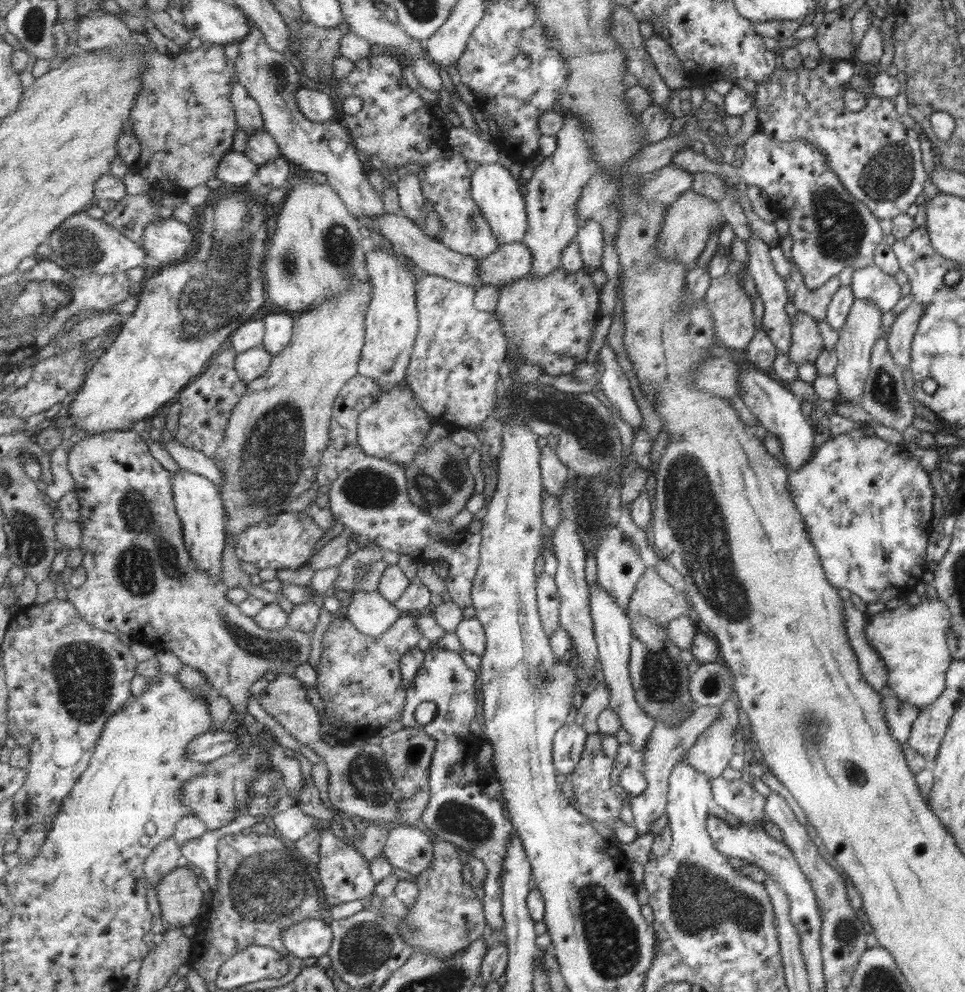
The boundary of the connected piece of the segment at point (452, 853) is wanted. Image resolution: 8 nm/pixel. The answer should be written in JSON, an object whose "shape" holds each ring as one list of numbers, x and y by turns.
{"shape":[[433,836,433,840,434,859,427,870,416,879,416,885,420,890,417,902,409,907,407,915,401,917,402,923,397,924,396,930,405,937,405,940,408,940,408,944,413,945,414,951,422,950,422,952,430,952,439,958,450,958,450,956,466,950,480,938,487,928,487,921,483,901,477,899,477,892,463,880,464,854,456,844,445,842,435,836]]}

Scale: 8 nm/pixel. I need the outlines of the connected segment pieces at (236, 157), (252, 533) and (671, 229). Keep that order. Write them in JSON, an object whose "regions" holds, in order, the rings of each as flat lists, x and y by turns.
{"regions":[[[233,151,220,160,217,176,221,181,247,188,257,184,259,167,244,153]],[[305,510,290,511,268,516,263,522,249,527,236,541,237,557,259,569,301,569,309,565,315,552,315,544,325,536,326,530]],[[689,189,680,199,676,200,676,203,671,206,671,210,667,212,665,224,660,230,656,246,666,258,676,258,692,269,697,264,697,258,699,258,709,234,715,230,715,226,720,229,723,224,725,224,725,220,717,203]]]}

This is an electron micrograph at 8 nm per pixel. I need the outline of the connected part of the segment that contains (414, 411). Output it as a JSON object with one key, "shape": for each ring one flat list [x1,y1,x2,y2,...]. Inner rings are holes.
{"shape":[[408,381,397,385,389,392,382,391,379,398,366,408,358,420,358,432,361,448,367,456,379,456,385,460,396,460,408,466,416,459,422,449,421,444,427,438,427,432,433,428,436,420,420,407],[405,384,405,388,401,388]]}

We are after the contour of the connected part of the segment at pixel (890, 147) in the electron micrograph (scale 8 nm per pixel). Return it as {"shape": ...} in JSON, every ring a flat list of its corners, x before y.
{"shape":[[821,59,813,70,807,70,802,65,795,70,773,70,771,77,755,83,758,131,781,143,797,139,811,143,827,157,826,164,855,200,865,205,875,219,891,220,893,216,905,214,911,204,918,203,923,182,928,179,920,161,918,132,913,128,907,130,897,121,893,102,874,95,869,96,868,106,859,112,845,109,840,86,849,82,853,75,853,64,844,59]]}

